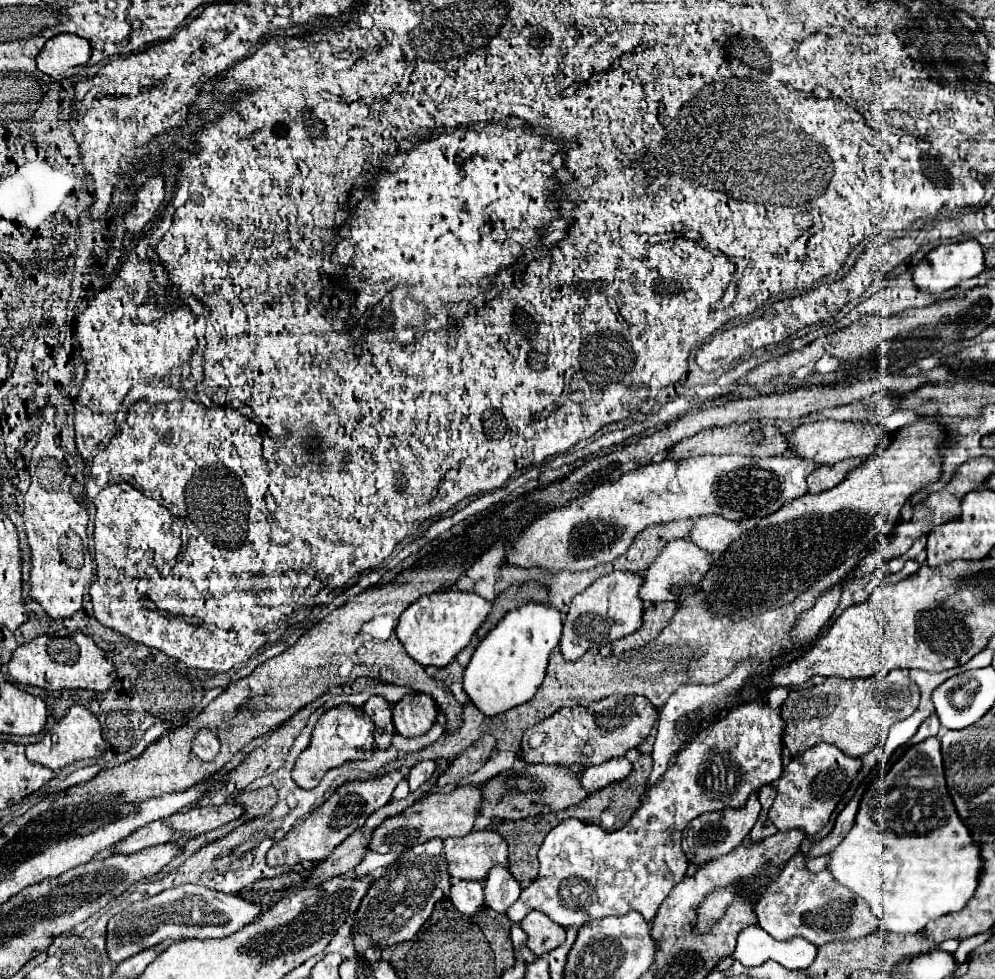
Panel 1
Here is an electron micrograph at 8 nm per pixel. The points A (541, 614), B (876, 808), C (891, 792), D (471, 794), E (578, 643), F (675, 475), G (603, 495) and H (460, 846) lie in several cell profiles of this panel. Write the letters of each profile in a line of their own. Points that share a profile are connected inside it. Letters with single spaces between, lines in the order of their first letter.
A
B C
D
E
F G
H

